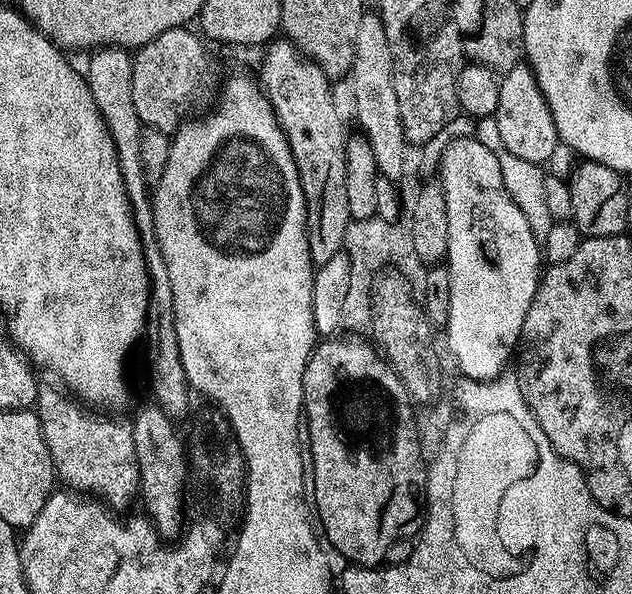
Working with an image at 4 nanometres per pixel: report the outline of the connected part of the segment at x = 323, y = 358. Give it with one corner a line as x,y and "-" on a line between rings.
363,335
328,336
326,339
320,340
312,349
303,376
303,412
309,427
309,450
311,450
309,473
310,476
311,473
315,476
313,509
317,514
317,521
321,526
321,533
325,541
325,536
327,536
326,544
328,546
331,544
347,560
347,563
355,567
375,567
386,562
388,560
387,552
394,547
398,537
403,537
406,533
418,534
421,529
417,514
419,514
423,473
419,473
419,449
415,449
415,429
411,429
411,409
407,409
407,397
403,397
403,389
399,389
399,381
395,381
395,377
391,377
387,365
383,365
383,361
379,361
379,357
375,357
375,353
371,353
371,344
372,342

